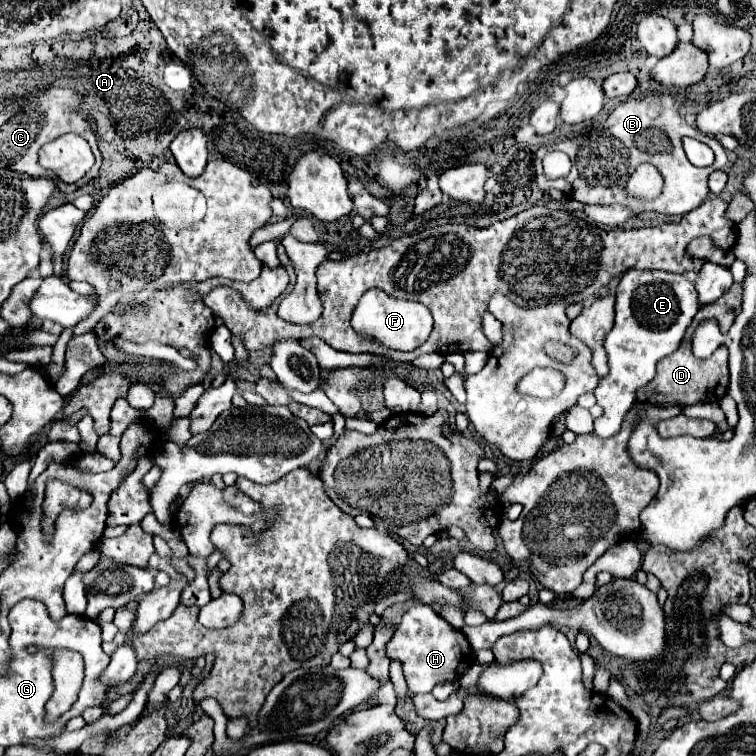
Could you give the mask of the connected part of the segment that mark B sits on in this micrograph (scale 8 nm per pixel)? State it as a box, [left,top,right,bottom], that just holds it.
[536,94,726,214]

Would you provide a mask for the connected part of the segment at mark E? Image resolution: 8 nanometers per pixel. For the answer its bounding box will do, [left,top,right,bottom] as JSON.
[594,270,700,438]

